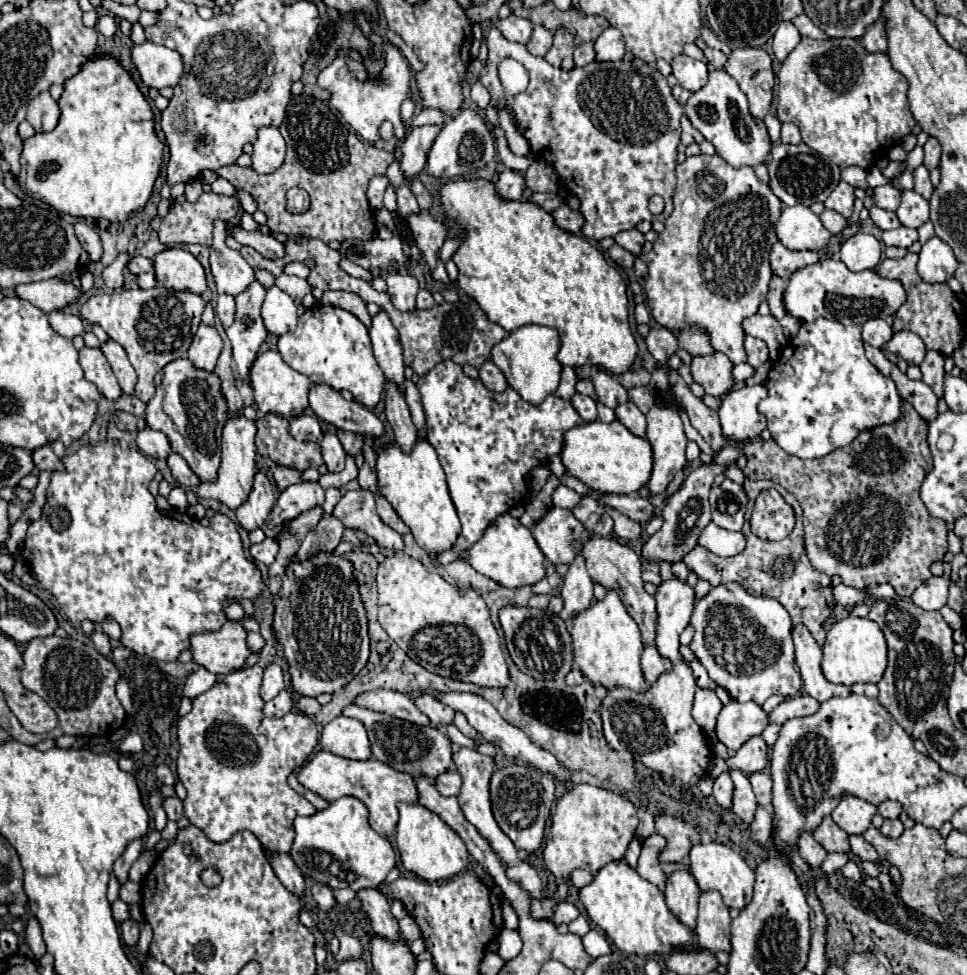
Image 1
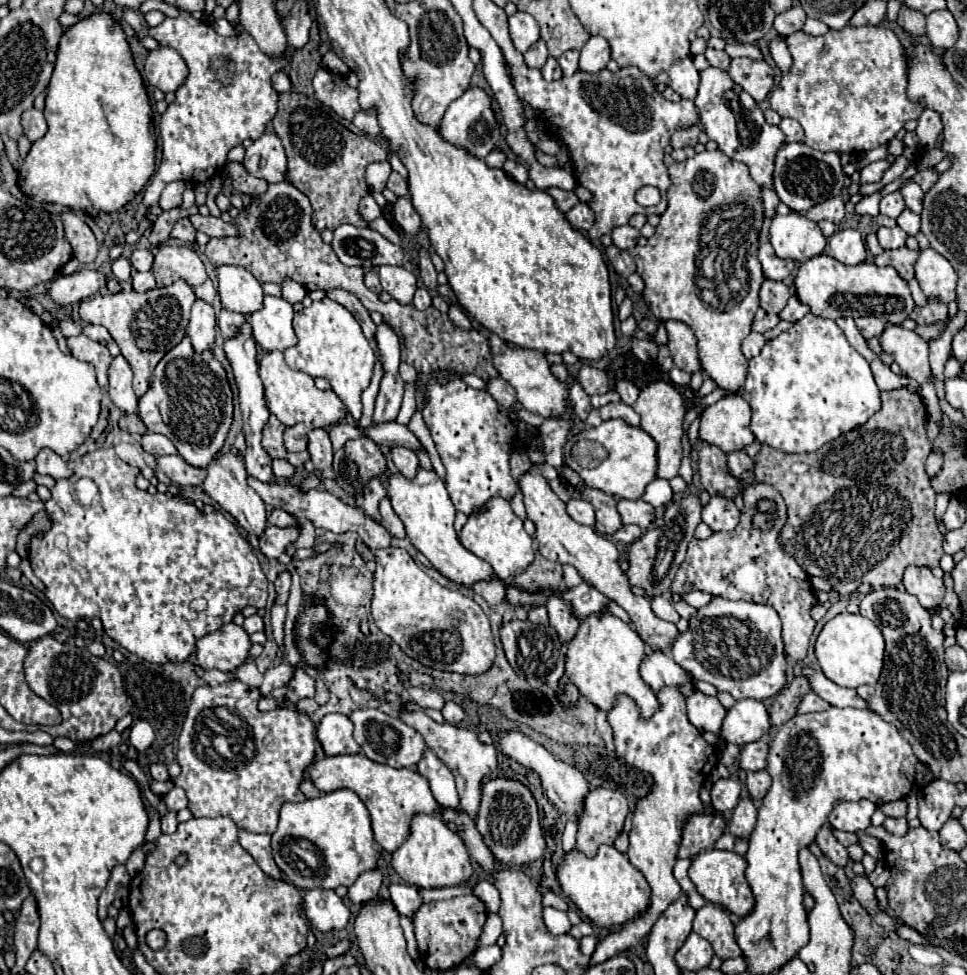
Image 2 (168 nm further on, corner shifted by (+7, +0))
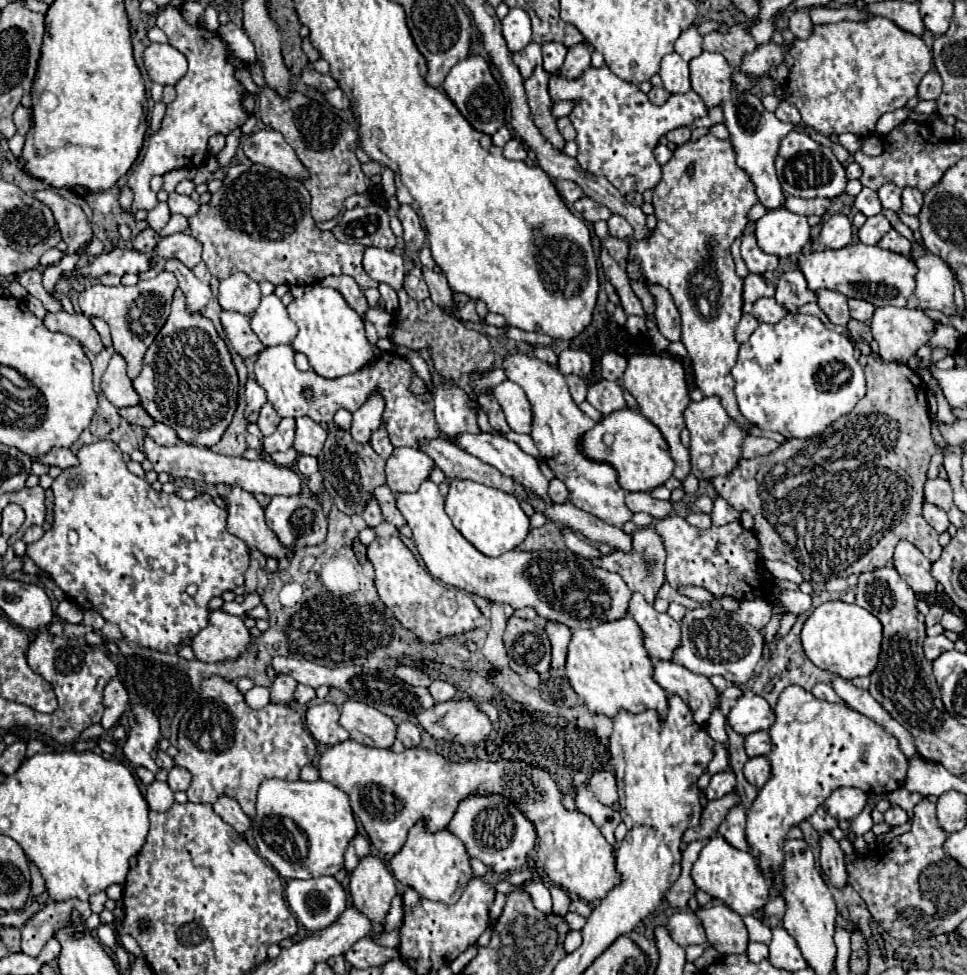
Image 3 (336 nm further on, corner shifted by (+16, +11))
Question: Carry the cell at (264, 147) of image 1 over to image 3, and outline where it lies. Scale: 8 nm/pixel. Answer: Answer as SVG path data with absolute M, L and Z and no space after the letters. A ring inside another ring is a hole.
M266 128L250 134L242 142L242 150L246 158L252 160L254 164L262 164L284 176L290 176L296 180L304 180L308 176L306 168L300 164L294 150L286 144L282 134L276 130Z

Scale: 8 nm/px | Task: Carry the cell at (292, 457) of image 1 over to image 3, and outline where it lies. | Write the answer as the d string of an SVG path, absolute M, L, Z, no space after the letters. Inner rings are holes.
M264 404L262 410L260 410L260 418L258 418L258 428L260 428L260 432L262 432L264 436L270 436L270 434L276 430L278 422L280 422L280 416L276 414L276 410L274 410L270 404Z

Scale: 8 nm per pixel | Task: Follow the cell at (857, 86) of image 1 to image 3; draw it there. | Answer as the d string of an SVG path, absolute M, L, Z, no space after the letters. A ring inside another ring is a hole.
M870 16L868 20L842 20L834 24L816 24L812 28L810 38L800 40L792 36L790 30L782 32L784 42L790 46L790 56L794 58L794 66L788 72L784 84L774 88L774 96L778 100L788 100L800 110L802 128L812 128L824 136L852 132L858 138L868 138L876 132L876 122L888 110L894 112L904 108L910 98L916 96L918 82L932 68L930 48L922 42L920 36L914 36L894 22L882 16Z

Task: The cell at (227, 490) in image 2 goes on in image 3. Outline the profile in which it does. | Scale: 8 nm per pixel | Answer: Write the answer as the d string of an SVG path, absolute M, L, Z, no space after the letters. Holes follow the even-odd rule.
M236 486L228 488L230 490L222 496L228 504L228 532L242 538L250 548L258 548L262 554L280 560L286 554L286 548L266 526L264 510L256 502L254 494Z

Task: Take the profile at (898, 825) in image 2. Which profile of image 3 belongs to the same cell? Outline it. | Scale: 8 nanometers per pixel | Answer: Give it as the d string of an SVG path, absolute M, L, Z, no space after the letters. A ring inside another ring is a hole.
M892 806L890 810L884 812L884 822L888 826L900 826L900 824L906 824L908 822L908 816L906 816L906 812L902 808Z

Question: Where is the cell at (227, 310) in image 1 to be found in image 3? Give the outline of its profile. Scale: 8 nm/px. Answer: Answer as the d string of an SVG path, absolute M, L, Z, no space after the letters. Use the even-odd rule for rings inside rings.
M222 310L220 320L222 320L222 328L224 328L224 332L226 332L226 338L230 340L232 348L234 348L242 358L256 356L256 354L264 348L262 342L258 340L258 336L252 332L250 322L248 322L248 316L244 316L244 314L240 314L240 312Z

